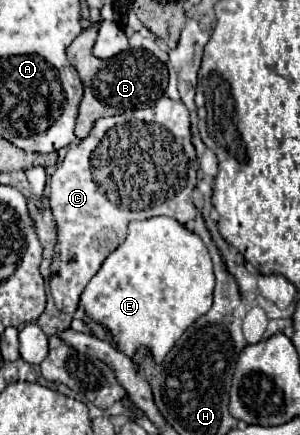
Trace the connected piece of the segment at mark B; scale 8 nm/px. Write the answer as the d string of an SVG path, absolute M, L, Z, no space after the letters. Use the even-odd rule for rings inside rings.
M93 24L91 28L87 28L67 48L67 58L77 68L79 78L83 82L83 90L85 90L79 106L77 124L75 124L75 136L79 140L83 140L89 134L97 118L153 106L165 94L165 88L167 88L167 66L165 66L165 60L161 60L163 50L157 46L157 42L141 42L139 48L131 50L131 60L119 60L119 58L99 60L99 58L93 58L91 54L91 48L97 36L97 26L99 24Z

